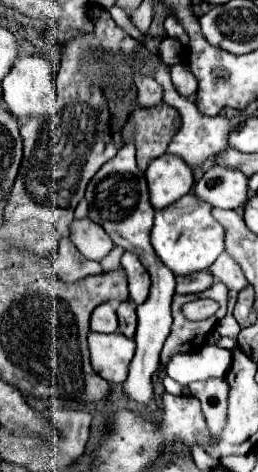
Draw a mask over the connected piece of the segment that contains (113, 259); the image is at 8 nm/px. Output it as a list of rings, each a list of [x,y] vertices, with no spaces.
[[[114,246],[114,248],[112,248],[112,252],[100,260],[102,268],[106,268],[106,272],[108,272],[108,270],[114,270],[114,268],[118,268],[118,266],[120,266],[120,256],[122,256],[122,252],[124,252],[122,248]]]

